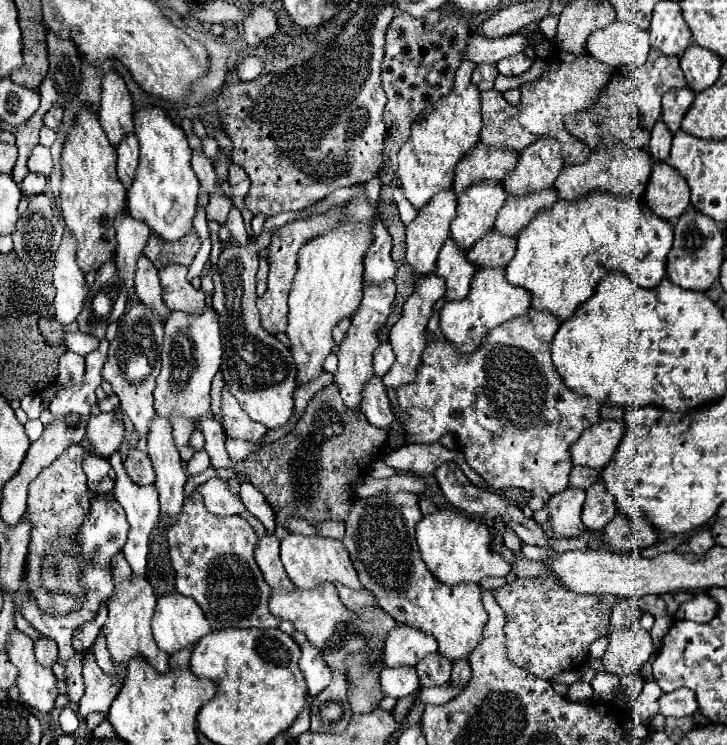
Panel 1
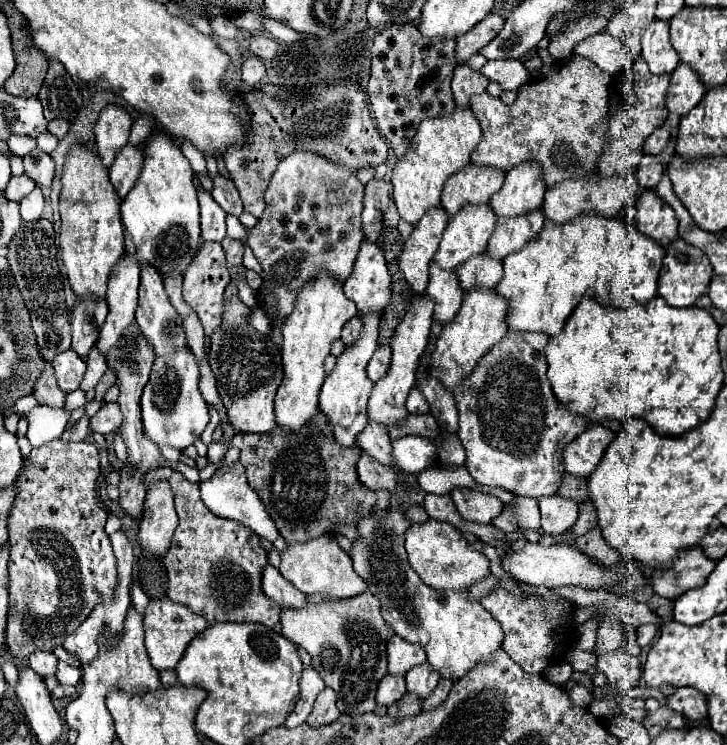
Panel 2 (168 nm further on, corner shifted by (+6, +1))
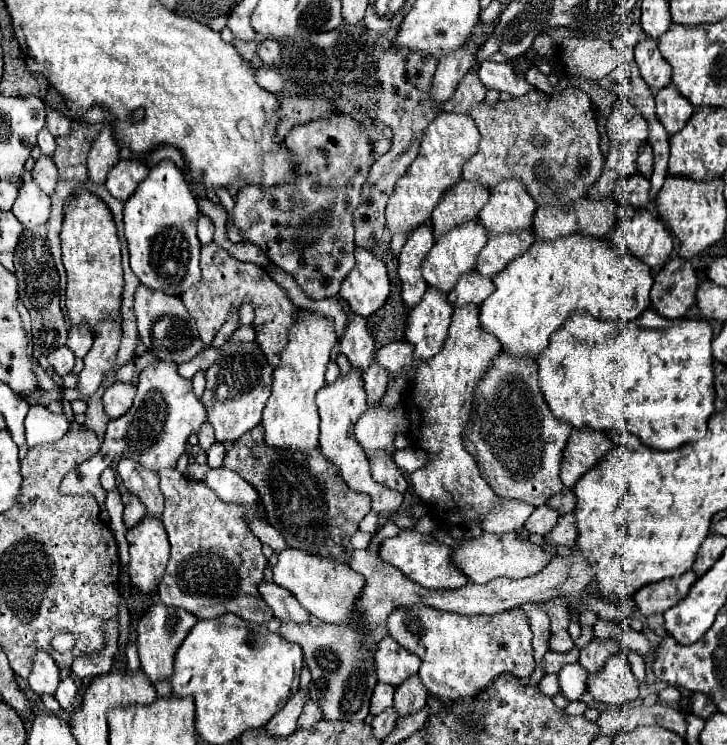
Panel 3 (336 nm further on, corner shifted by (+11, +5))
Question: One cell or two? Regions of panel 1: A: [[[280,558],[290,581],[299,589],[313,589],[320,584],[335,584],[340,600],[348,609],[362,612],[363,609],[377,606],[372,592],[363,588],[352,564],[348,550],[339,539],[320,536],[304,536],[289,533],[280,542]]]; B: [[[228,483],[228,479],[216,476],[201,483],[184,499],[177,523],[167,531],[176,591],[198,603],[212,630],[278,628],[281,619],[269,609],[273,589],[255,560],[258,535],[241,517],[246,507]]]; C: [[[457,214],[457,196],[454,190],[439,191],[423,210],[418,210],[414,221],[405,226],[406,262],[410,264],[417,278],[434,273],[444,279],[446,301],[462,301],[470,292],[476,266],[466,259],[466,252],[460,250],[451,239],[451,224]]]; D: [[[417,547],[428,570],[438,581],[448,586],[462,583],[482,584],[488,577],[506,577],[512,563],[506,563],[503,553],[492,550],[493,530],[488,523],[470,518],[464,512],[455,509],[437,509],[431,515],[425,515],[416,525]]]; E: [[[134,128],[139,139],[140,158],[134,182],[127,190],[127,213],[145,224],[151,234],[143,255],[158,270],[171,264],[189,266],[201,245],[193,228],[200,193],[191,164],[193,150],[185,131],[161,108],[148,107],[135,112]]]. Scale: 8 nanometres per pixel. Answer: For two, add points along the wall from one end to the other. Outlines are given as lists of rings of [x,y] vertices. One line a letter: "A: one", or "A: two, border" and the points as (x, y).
A: two, border (335, 584), (340, 583), (355, 590), (363, 588)
B: two, border (198, 488), (197, 490), (203, 505), (210, 512), (219, 515), (240, 516)
C: two, border (450, 238), (439, 249), (435, 260), (434, 272)
D: one
E: two, border (194, 229), (178, 241), (163, 241), (151, 235)

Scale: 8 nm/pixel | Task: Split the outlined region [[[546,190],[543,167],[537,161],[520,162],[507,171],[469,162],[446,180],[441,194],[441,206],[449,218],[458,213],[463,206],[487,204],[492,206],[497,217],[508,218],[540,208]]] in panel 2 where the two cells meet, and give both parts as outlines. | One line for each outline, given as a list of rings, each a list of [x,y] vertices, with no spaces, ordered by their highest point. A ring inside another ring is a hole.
[[[537,161],[520,162],[507,170],[502,188],[488,203],[497,217],[513,217],[540,208],[547,190],[543,167]]]
[[[469,162],[445,182],[441,206],[452,218],[463,206],[487,205],[504,183],[507,171]]]

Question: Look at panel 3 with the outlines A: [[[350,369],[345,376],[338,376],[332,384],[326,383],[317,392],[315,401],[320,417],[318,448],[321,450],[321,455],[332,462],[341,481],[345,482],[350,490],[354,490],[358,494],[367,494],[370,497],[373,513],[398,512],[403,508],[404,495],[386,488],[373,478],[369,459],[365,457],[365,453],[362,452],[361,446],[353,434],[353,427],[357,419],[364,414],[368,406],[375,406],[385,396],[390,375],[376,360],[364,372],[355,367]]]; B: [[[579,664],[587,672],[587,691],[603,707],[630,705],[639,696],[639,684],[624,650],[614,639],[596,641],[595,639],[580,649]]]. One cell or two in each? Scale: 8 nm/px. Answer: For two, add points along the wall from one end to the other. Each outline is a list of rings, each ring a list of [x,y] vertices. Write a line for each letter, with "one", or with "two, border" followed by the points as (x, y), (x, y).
A: two, border (362, 372), (361, 379), (368, 405)
B: two, border (621, 650), (614, 653), (603, 664), (601, 669), (588, 677)

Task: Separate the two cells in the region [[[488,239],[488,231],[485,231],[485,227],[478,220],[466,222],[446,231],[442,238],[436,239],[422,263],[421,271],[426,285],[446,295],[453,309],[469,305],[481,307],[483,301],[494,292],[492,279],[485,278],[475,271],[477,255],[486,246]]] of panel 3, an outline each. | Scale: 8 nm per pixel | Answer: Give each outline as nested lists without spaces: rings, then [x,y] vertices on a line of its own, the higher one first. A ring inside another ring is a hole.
[[[478,220],[466,222],[462,226],[446,231],[442,238],[436,239],[433,248],[422,263],[421,271],[426,285],[435,288],[442,295],[449,294],[463,274],[475,269],[477,255],[486,246],[488,239],[488,231],[485,231],[485,227]]]
[[[475,269],[466,272],[457,281],[453,290],[447,294],[447,301],[453,309],[473,305],[481,307],[490,294],[495,290],[492,279],[485,278],[478,274]]]

